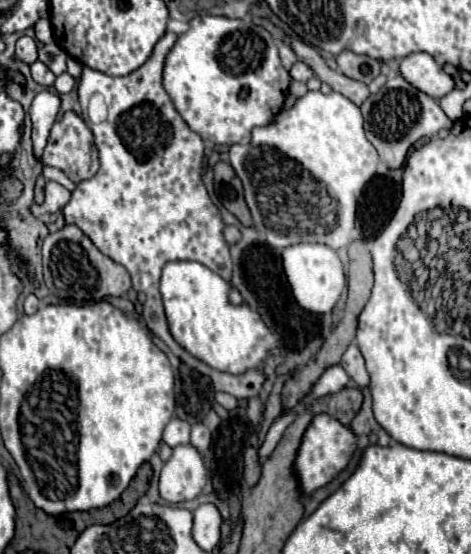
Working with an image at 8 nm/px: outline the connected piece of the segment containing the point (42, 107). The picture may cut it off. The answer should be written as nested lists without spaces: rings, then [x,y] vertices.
[[[42,91],[34,97],[30,105],[30,119],[32,119],[32,153],[38,161],[42,161],[42,151],[48,143],[50,127],[56,121],[60,109],[58,95],[50,91]]]

